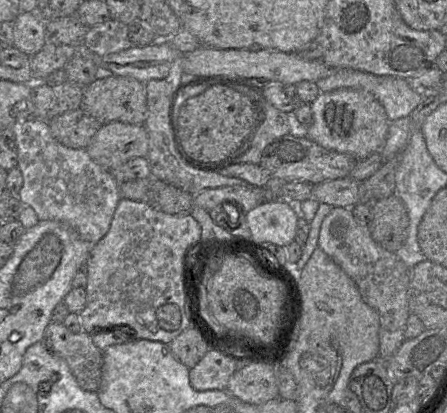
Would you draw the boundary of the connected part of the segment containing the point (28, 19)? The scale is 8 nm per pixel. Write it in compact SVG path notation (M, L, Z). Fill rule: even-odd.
M41 10L20 12L13 21L13 47L29 57L34 56L46 44L45 29Z

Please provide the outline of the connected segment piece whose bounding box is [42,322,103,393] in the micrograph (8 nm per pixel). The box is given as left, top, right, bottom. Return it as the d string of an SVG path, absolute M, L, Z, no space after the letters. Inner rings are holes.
M50 322L42 339L47 350L66 361L79 387L97 393L103 373L103 351L95 346L92 335L73 333L63 323Z

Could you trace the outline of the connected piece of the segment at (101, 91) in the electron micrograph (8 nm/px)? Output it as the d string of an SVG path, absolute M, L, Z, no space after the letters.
M115 74L103 79L96 79L84 88L80 109L97 119L101 124L120 121L144 125L148 116L145 83L130 76Z

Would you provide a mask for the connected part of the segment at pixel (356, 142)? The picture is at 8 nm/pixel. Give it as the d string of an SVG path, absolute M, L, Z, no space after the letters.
M337 89L320 92L310 104L312 123L308 127L310 140L328 150L364 159L373 153L381 153L390 126L385 108L373 94L355 89Z

